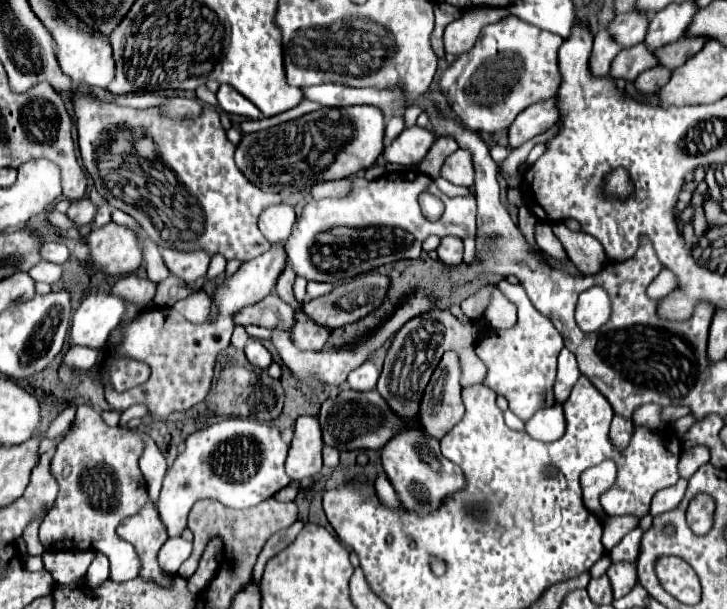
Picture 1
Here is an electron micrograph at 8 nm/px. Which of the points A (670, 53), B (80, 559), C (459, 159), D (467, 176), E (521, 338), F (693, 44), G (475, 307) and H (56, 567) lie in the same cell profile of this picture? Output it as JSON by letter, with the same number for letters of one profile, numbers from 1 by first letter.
{"A":1,"B":2,"C":3,"D":3,"E":4,"F":1,"G":5,"H":2}

